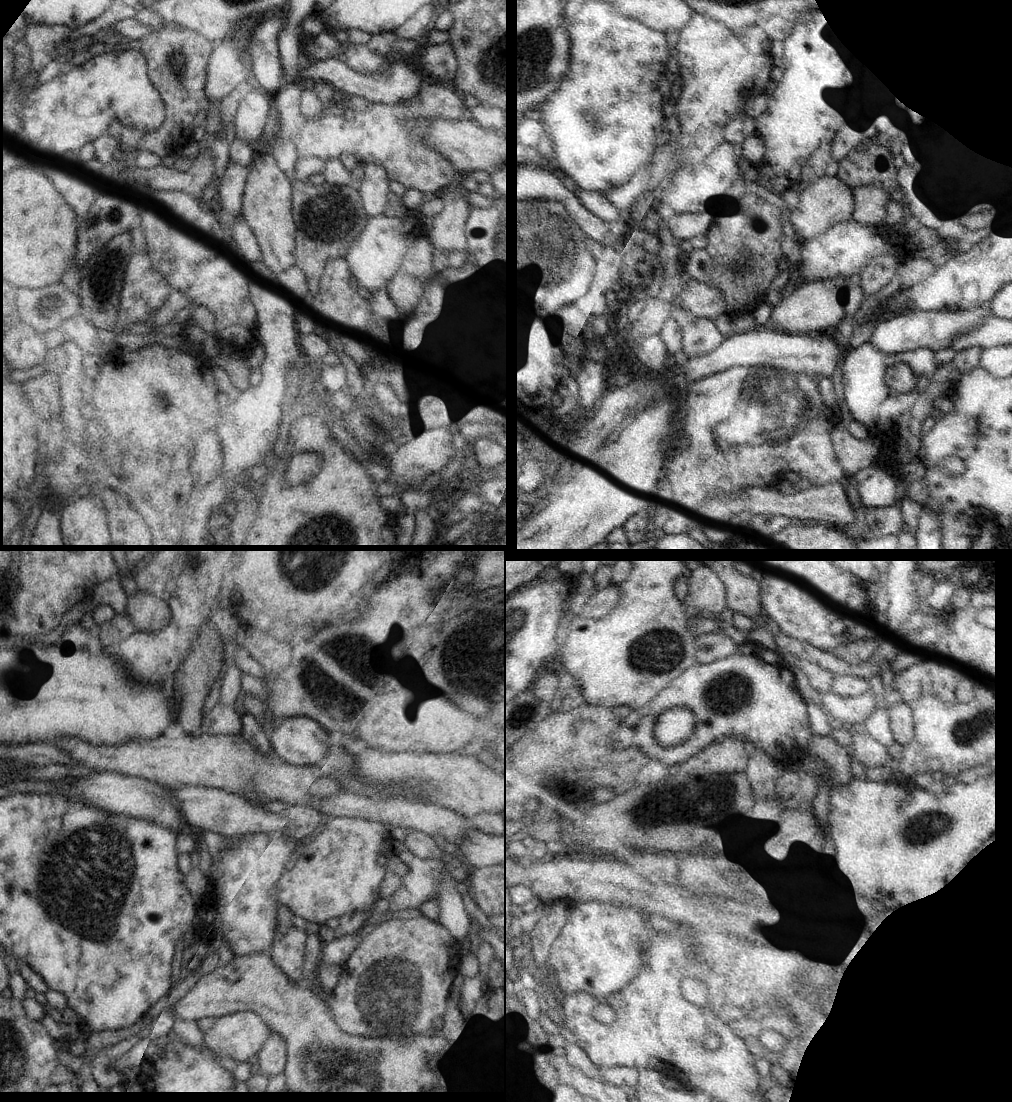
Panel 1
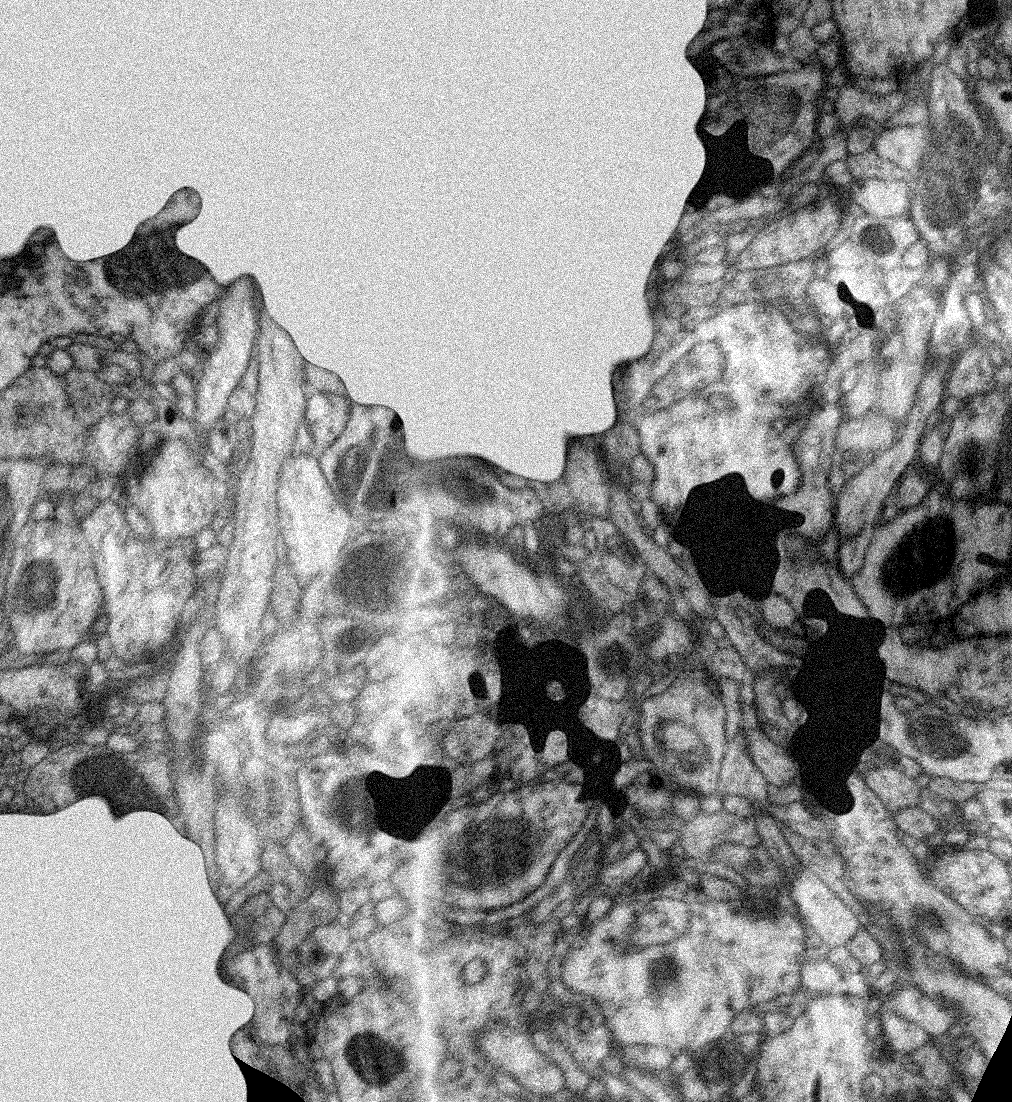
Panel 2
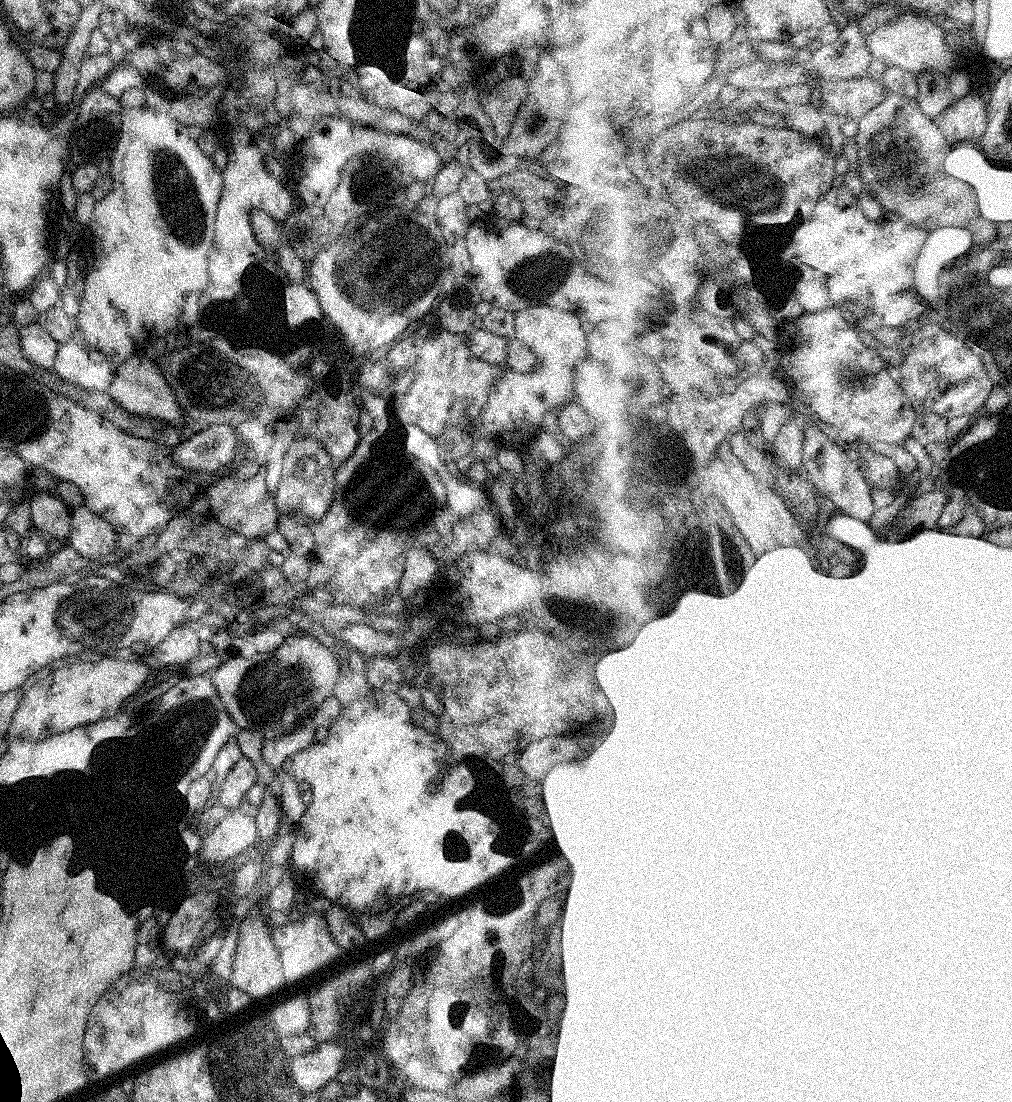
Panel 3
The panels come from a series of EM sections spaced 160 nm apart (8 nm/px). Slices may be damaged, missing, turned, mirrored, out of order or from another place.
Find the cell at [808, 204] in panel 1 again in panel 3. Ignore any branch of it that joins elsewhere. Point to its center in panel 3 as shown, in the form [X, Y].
[91, 538]

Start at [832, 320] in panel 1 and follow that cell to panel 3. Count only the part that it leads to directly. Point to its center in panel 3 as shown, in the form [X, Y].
[243, 507]

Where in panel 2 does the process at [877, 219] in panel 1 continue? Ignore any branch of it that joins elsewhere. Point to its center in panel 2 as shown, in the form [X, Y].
[918, 823]

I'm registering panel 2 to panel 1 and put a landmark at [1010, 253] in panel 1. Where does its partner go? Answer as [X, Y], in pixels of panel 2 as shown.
[900, 934]

